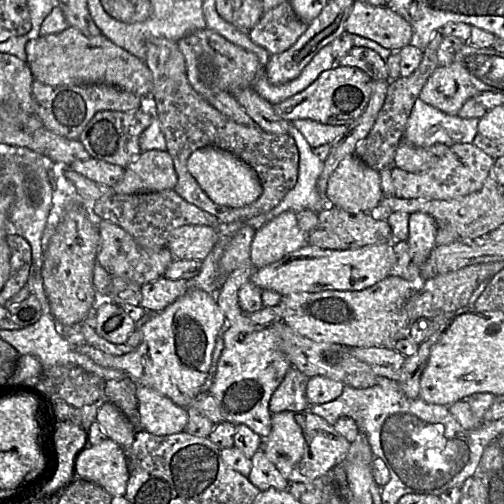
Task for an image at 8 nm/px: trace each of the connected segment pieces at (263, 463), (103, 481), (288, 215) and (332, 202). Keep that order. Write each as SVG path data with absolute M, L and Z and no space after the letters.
M262 447L252 456L251 462L252 468L248 479L261 492L269 488L280 491L289 489L290 482L283 477Z
M109 437L97 445L86 445L75 460L75 476L104 488L111 496L124 496L129 471L123 447Z
M285 211L256 230L251 263L255 268L265 267L307 243L308 235L299 228L297 213Z
M349 154L331 174L325 195L330 206L352 213L369 213L384 197L380 172Z

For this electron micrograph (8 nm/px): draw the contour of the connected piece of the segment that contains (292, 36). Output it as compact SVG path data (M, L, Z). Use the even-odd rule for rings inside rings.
M285 1L264 12L248 35L255 44L272 55L291 47L307 26L308 23L297 16L290 1Z

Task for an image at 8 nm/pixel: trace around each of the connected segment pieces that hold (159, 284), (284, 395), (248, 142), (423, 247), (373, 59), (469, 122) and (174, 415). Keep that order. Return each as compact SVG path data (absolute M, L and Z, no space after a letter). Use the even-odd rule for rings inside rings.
M161 277L141 286L140 305L150 312L161 312L189 289L188 279Z
M292 366L282 382L274 391L269 401L269 410L273 413L282 411L303 411L309 409L306 387L309 377Z
M158 37L147 39L145 62L153 77L150 96L155 102L155 117L165 136L166 150L172 157L177 174L175 192L187 202L214 215L221 224L247 221L274 209L297 182L299 151L293 137L289 133L269 133L256 125L238 124L214 108L189 83L185 58L177 42ZM205 146L229 151L254 169L263 187L261 196L238 208L213 202L187 169L189 156Z
M422 212L409 215L409 234L407 243L413 264L420 268L436 246L436 220Z
M353 46L337 61L341 66L354 66L363 70L373 81L391 80L386 61L374 50Z
M418 98L407 121L404 140L408 143L428 147L436 143L452 146L458 143L472 143L478 134L478 118L462 118L459 115L447 114Z
M138 385L137 391L139 428L158 436L182 432L188 421L187 408L175 404L170 398L153 388Z

